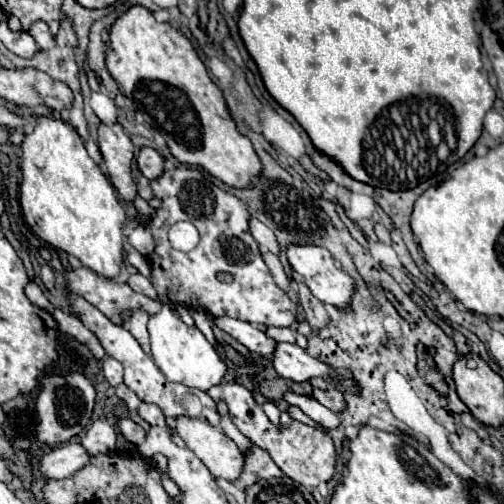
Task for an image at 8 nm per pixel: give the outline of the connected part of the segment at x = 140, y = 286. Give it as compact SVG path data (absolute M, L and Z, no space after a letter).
M140 273L132 274L127 280L127 284L136 292L142 293L155 301L160 301L151 281Z

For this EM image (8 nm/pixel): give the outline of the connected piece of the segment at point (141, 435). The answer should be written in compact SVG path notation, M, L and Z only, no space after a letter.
M123 418L121 422L119 422L119 432L123 434L123 438L127 440L127 442L131 442L133 446L141 446L143 442L145 442L145 432L143 432L143 428L141 426L137 426L133 420L129 420L129 418Z

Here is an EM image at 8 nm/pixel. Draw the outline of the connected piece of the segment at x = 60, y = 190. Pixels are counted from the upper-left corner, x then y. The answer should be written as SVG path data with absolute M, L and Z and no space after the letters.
M49 114L35 116L33 132L25 134L21 142L21 172L23 172L21 210L31 230L51 246L77 256L83 262L83 266L91 268L99 276L109 280L117 278L123 266L121 226L125 222L125 210L117 200L113 184L107 180L101 168L89 158L77 130L61 118L51 118Z

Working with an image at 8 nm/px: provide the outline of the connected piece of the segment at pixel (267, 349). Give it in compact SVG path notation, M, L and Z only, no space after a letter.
M219 316L219 318L213 318L213 322L223 332L233 336L237 342L247 346L251 352L257 352L257 354L263 354L263 356L271 356L271 350L275 348L275 340L267 338L265 332L261 332L253 324L241 322L241 320L231 318L231 316Z

